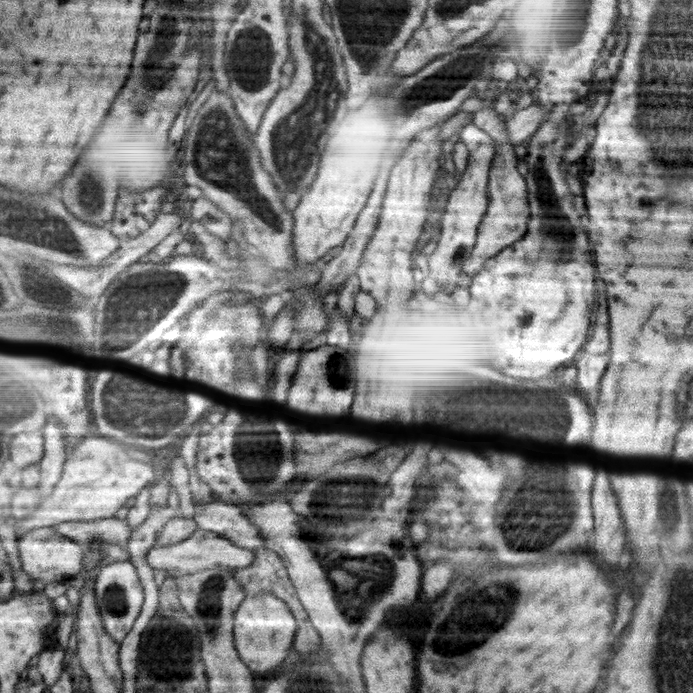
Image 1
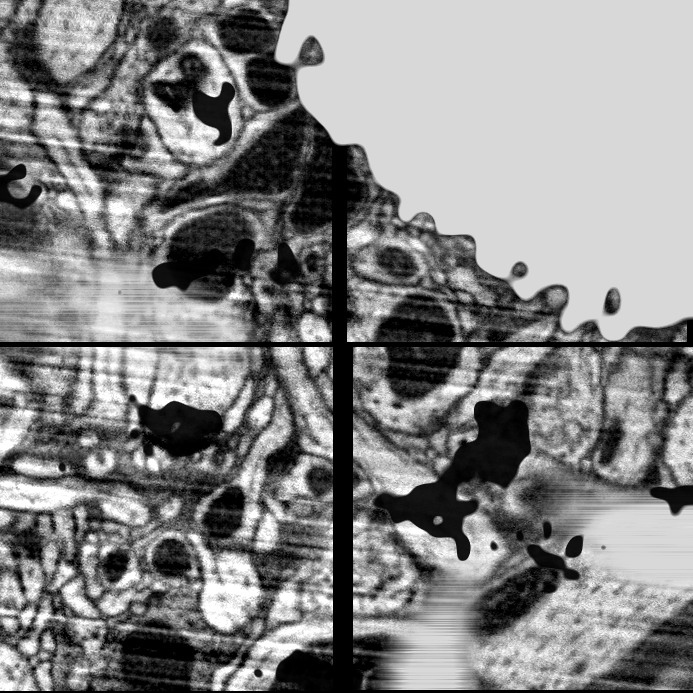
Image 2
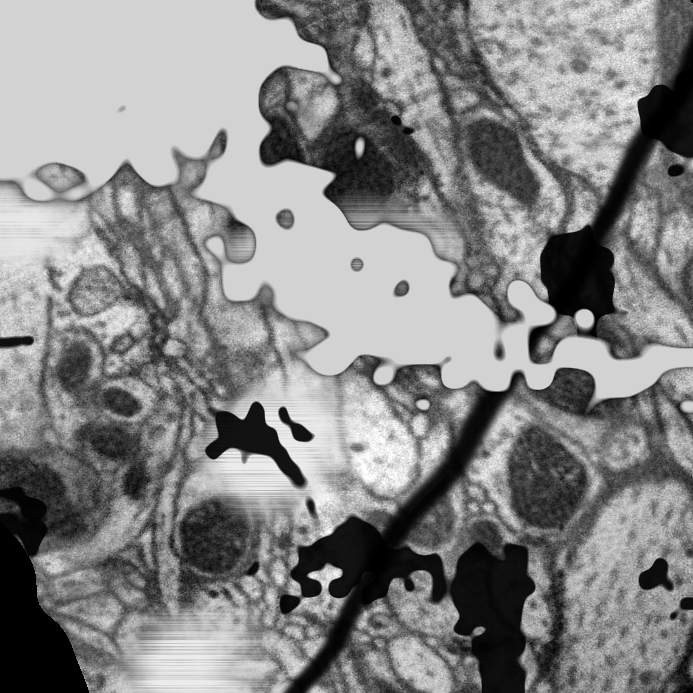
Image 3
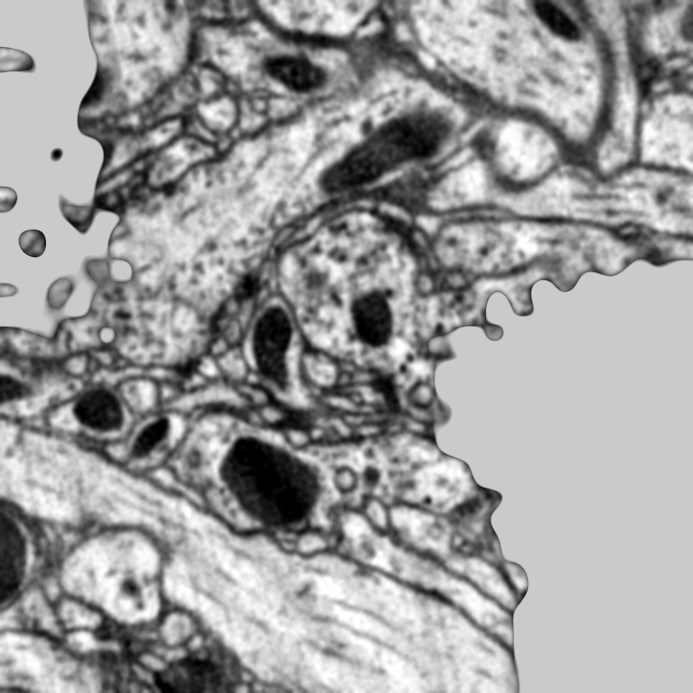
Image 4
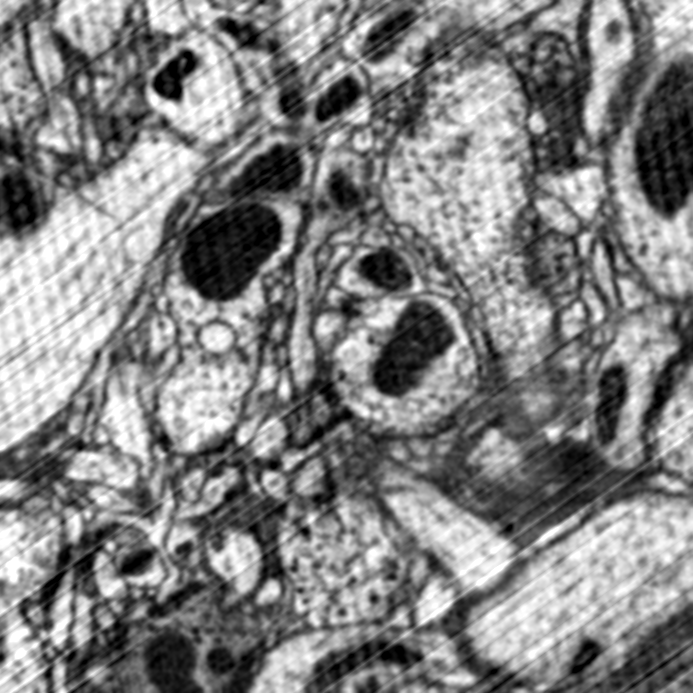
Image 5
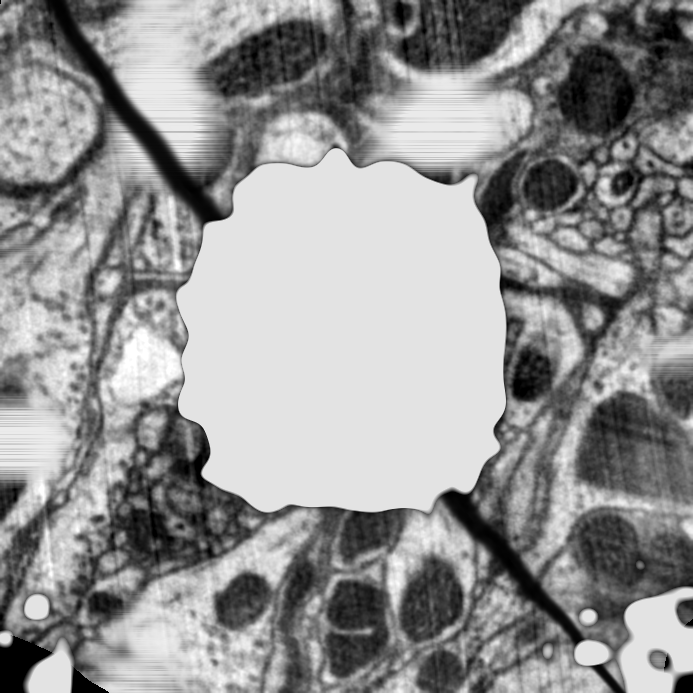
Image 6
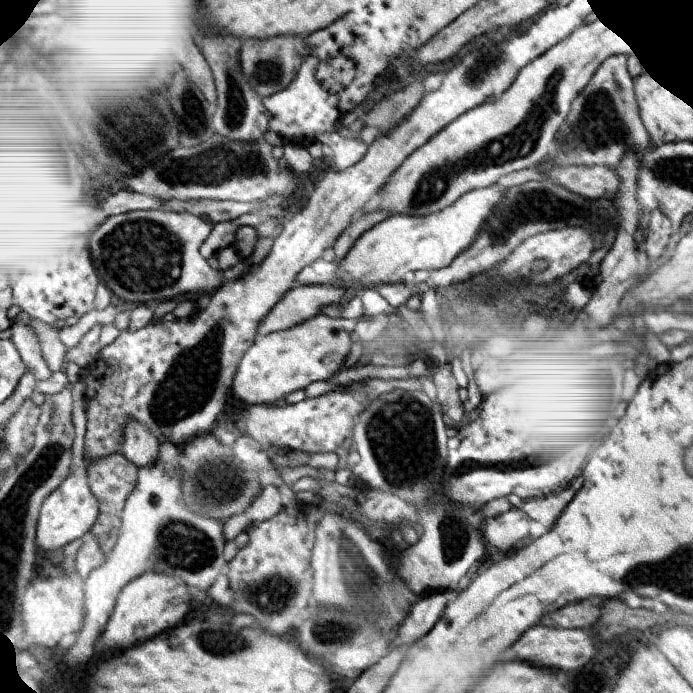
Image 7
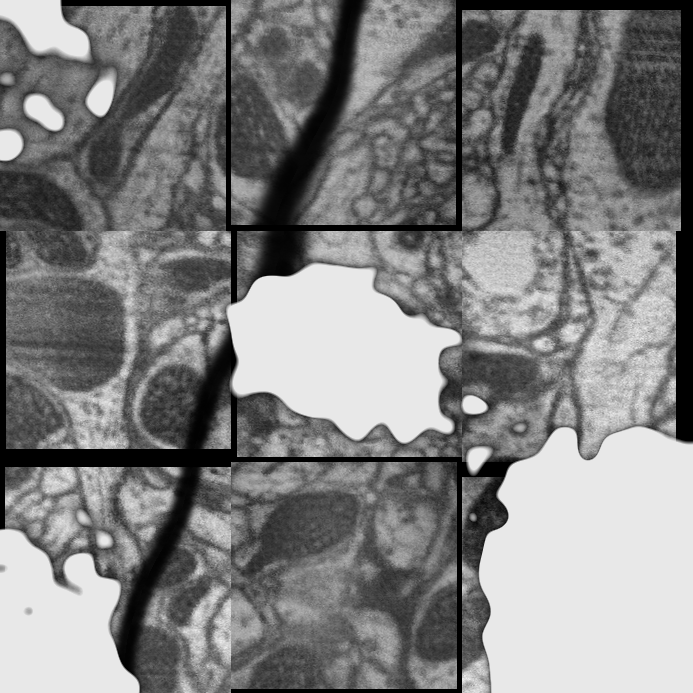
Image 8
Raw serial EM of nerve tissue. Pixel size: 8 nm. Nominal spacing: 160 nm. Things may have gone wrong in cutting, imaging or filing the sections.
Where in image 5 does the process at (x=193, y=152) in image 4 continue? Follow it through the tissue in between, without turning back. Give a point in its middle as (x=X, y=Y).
(x=558, y=217)

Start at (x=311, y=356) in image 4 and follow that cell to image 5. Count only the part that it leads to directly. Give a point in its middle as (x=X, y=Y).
(x=327, y=325)

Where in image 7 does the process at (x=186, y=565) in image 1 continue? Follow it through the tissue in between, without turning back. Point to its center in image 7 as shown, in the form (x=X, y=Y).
(x=25, y=341)

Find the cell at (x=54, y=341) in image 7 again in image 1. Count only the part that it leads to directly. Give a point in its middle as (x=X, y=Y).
(x=111, y=531)

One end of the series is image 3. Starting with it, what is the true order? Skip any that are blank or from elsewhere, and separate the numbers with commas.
3, 7, 1, 8, 6, 2, 5, 4

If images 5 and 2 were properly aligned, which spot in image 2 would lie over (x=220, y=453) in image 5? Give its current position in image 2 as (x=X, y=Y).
(x=206, y=451)

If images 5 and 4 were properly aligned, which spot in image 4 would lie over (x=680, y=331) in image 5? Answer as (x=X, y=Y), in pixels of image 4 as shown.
(x=250, y=27)

